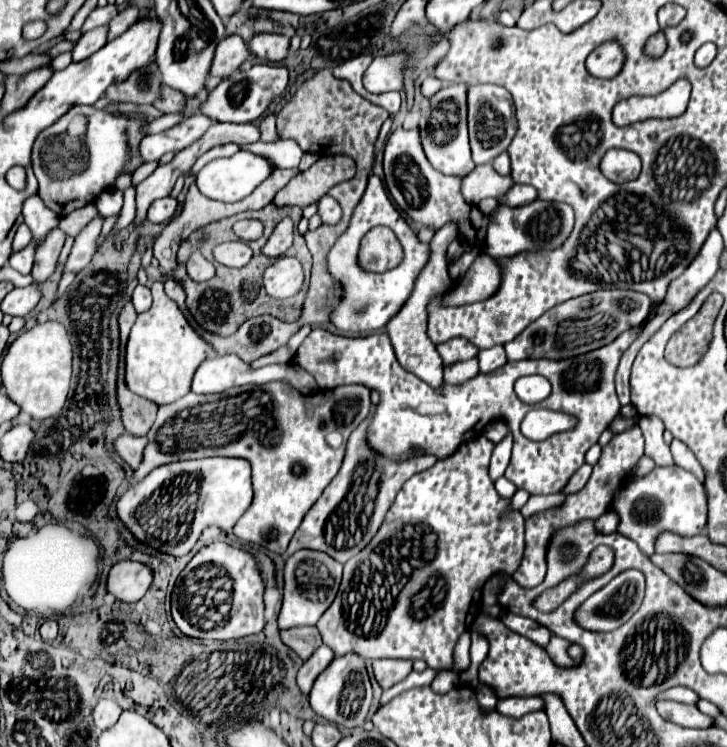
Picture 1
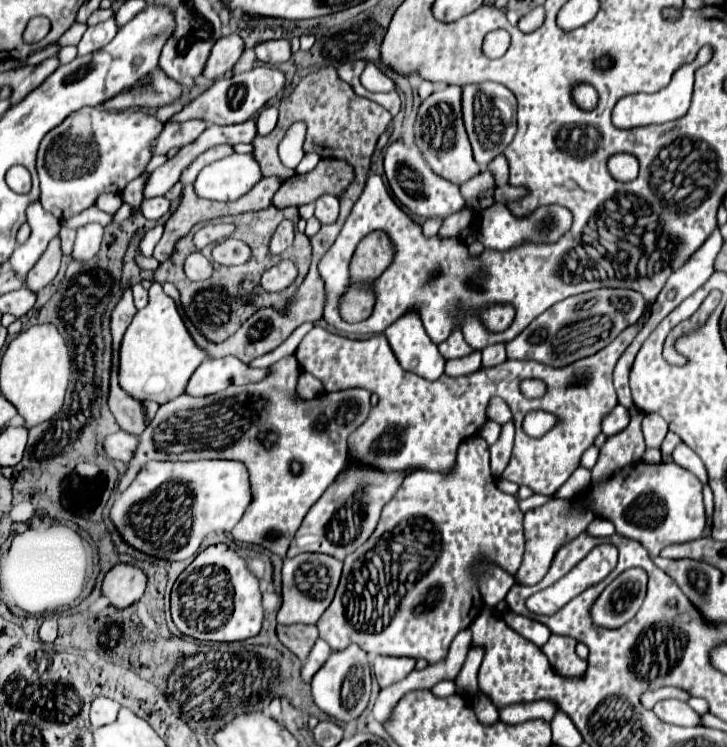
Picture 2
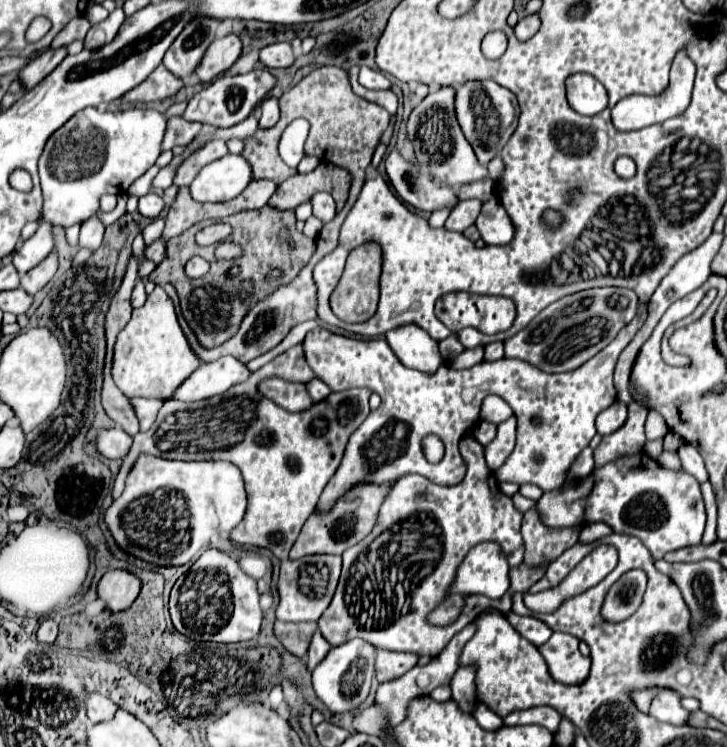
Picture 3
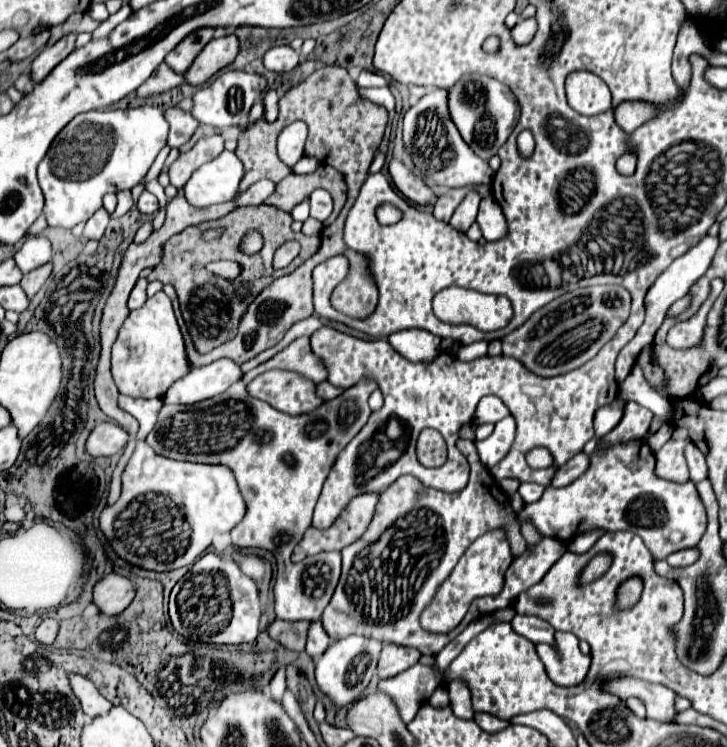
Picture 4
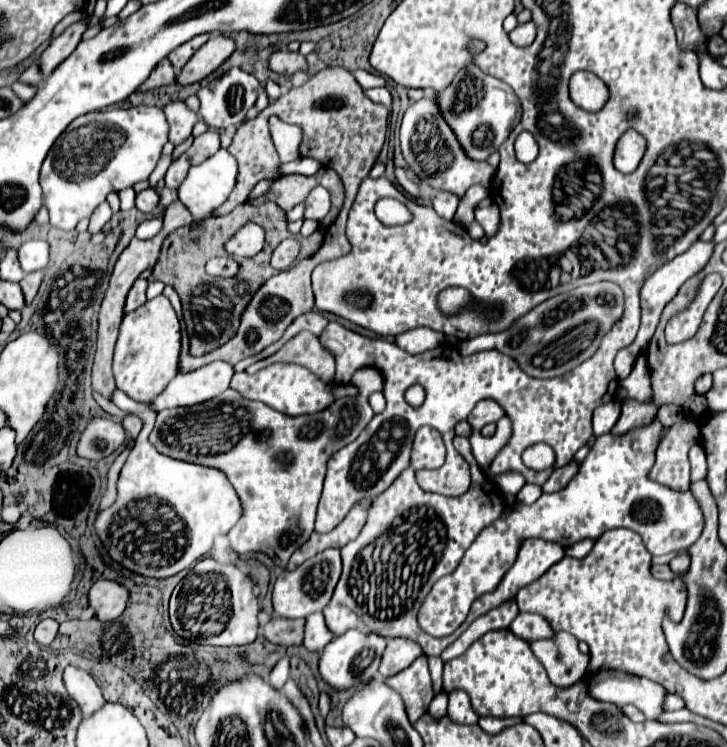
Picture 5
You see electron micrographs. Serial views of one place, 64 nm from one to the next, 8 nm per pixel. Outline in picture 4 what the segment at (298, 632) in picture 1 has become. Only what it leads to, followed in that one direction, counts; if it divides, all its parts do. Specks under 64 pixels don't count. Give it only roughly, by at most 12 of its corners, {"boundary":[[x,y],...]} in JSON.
{"boundary":[[274,620],[268,634],[302,652],[310,622]]}

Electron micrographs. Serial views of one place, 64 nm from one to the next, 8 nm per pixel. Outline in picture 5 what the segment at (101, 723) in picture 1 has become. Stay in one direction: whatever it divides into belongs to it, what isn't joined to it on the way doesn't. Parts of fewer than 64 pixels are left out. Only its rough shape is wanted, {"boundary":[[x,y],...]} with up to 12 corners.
{"boundary":[[80,668],[64,670],[64,684],[92,716],[106,704],[94,678]]}

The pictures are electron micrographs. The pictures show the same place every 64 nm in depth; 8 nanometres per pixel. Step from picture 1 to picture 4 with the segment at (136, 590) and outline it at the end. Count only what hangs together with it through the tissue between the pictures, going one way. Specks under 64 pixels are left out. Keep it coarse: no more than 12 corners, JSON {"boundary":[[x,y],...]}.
{"boundary":[[106,574],[94,586],[100,612],[116,616],[136,596],[130,578]]}

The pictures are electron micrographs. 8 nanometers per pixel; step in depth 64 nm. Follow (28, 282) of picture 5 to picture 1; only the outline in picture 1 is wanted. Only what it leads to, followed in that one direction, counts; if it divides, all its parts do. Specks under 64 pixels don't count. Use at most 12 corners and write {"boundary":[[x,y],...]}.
{"boundary":[[54,228],[36,246],[34,282],[48,280],[66,234]]}

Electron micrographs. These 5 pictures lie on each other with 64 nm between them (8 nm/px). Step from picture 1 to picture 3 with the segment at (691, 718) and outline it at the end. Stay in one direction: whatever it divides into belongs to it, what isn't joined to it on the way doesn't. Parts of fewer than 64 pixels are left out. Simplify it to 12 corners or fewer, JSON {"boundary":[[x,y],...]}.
{"boundary":[[662,690],[650,716],[674,726],[688,724],[690,712],[680,696]]}

